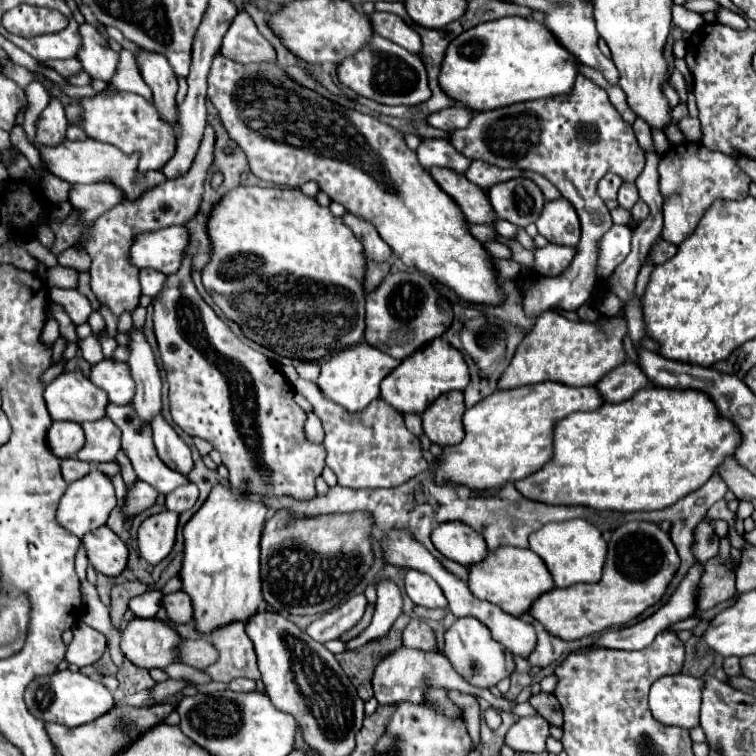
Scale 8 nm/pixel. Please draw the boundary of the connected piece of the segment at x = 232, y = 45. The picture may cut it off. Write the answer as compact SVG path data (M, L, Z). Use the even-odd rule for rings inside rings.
M240 12L224 34L222 56L236 60L240 64L252 62L276 62L274 46L258 32L254 20L248 12Z

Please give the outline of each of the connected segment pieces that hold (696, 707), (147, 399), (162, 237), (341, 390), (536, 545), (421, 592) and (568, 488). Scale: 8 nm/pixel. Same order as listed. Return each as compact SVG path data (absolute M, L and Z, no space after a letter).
M674 674L662 676L650 688L650 710L652 716L670 726L694 728L700 718L700 694L704 682L694 676Z
M130 328L130 358L128 358L128 368L130 374L136 382L136 398L134 398L134 408L136 412L150 422L154 414L160 412L160 370L154 358L154 352L146 340L144 328Z
M168 226L156 232L138 234L130 244L128 260L140 270L154 268L168 276L178 270L188 242L190 236L184 226Z
M360 342L352 348L336 352L330 360L322 362L322 372L320 372L320 378L318 378L318 386L320 386L320 390L324 392L326 398L330 398L332 402L338 402L346 410L350 410L350 412L364 410L376 396L380 396L380 382L398 364L400 362L396 358L380 352L374 346L368 346L366 342Z
M564 520L550 522L530 536L530 550L536 552L548 566L554 584L558 588L568 588L578 582L598 582L602 576L602 566L606 560L608 544L600 530L586 520Z
M410 570L406 572L406 594L416 606L426 606L426 608L446 608L448 600L444 592L440 592L440 586L422 572Z
M648 386L648 388L642 388L640 392L636 392L636 396L632 396L632 400L624 400L624 404L602 404L594 412L576 412L576 414L570 414L568 418L556 422L556 426L554 426L554 456L552 456L552 460L548 464L544 464L542 470L526 476L524 480L518 480L514 486L528 500L536 500L536 502L544 502L544 504L586 506L586 508L592 508L592 510L608 510L608 512L662 510L666 506L672 506L682 496L686 496L686 494L694 492L696 488L700 488L700 484L704 484L710 478L710 474L716 472L720 462L726 456L734 454L738 442L740 442L740 434L736 432L736 426L730 420L718 416L716 406L712 404L712 400L708 400L708 396L704 396L704 392L670 390L670 388L652 388L652 386Z

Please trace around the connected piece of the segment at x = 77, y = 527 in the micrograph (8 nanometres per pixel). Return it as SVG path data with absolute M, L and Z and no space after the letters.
M90 470L90 474L86 474L84 478L72 482L66 490L66 494L60 500L58 506L58 522L68 528L72 534L76 534L78 538L82 538L84 534L100 528L106 524L110 510L116 506L116 494L114 494L114 484L112 480L102 474L100 470Z

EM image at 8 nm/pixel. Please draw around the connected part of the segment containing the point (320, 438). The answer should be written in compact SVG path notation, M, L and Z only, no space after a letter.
M314 412L308 414L308 420L304 424L304 434L306 434L308 442L314 442L314 444L324 442L324 430L322 430L322 424L320 424L320 420L318 420L318 416Z

